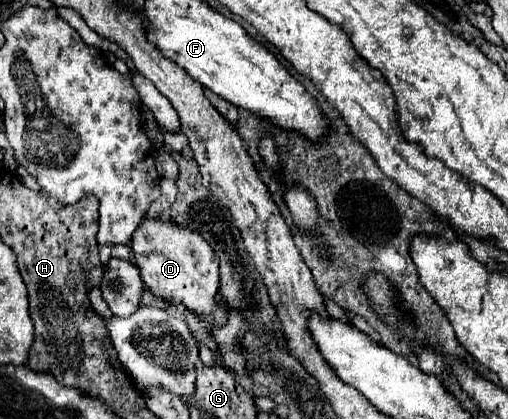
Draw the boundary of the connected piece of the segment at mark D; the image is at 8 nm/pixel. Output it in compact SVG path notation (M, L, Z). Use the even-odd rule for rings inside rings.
M145 218L143 224L137 226L131 238L131 252L135 252L135 264L141 270L141 278L149 292L153 292L157 298L161 298L167 304L183 304L187 310L195 312L205 324L211 326L225 326L229 310L223 306L221 300L217 300L219 294L219 258L215 250L207 244L205 238L201 238L199 232L189 230L187 226L175 224L171 220L161 218Z

